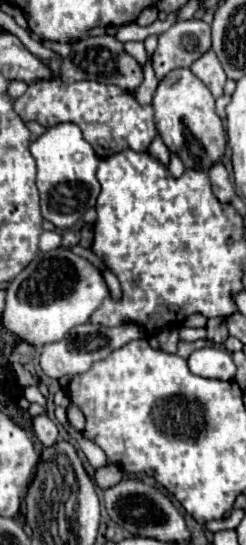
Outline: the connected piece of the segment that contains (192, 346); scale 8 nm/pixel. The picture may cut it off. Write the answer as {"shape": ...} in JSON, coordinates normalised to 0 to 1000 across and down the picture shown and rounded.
{"shape":[[[797,624],[797,628],[724,628],[724,653],[764,657],[789,642],[846,635],[846,624]]]}

